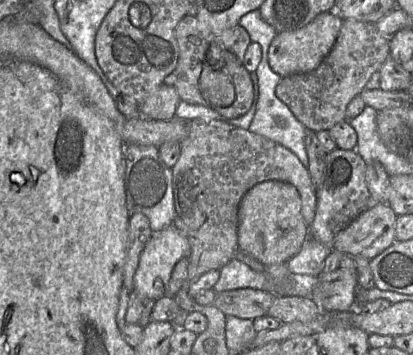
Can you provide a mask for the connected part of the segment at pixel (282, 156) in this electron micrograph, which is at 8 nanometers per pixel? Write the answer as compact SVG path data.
M192 119L188 136L181 142L181 153L171 168L175 218L173 225L186 236L189 242L189 269L183 287L173 297L179 306L175 325L182 327L184 317L195 310L195 300L189 296L189 286L202 274L219 270L235 258L238 249L238 206L245 193L254 185L267 180L281 180L296 187L301 199L301 213L305 223L310 226L317 207L317 191L312 183L308 168L288 148L268 138L260 136L219 120Z

